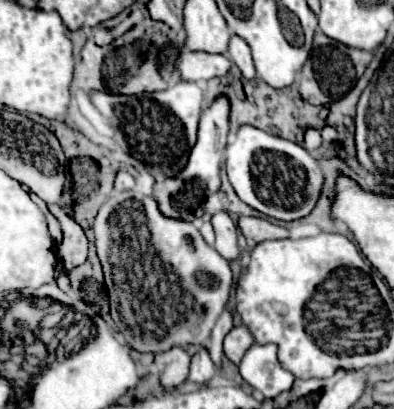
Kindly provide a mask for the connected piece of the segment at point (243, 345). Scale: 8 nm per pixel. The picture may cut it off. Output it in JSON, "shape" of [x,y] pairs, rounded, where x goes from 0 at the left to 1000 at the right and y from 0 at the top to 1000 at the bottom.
{"shape":[[[609,792],[609,797],[594,797],[574,822],[569,822],[569,866],[584,885],[594,885],[599,895],[614,885],[614,870],[624,866],[624,856],[645,841],[645,826],[640,826],[640,812]]]}

